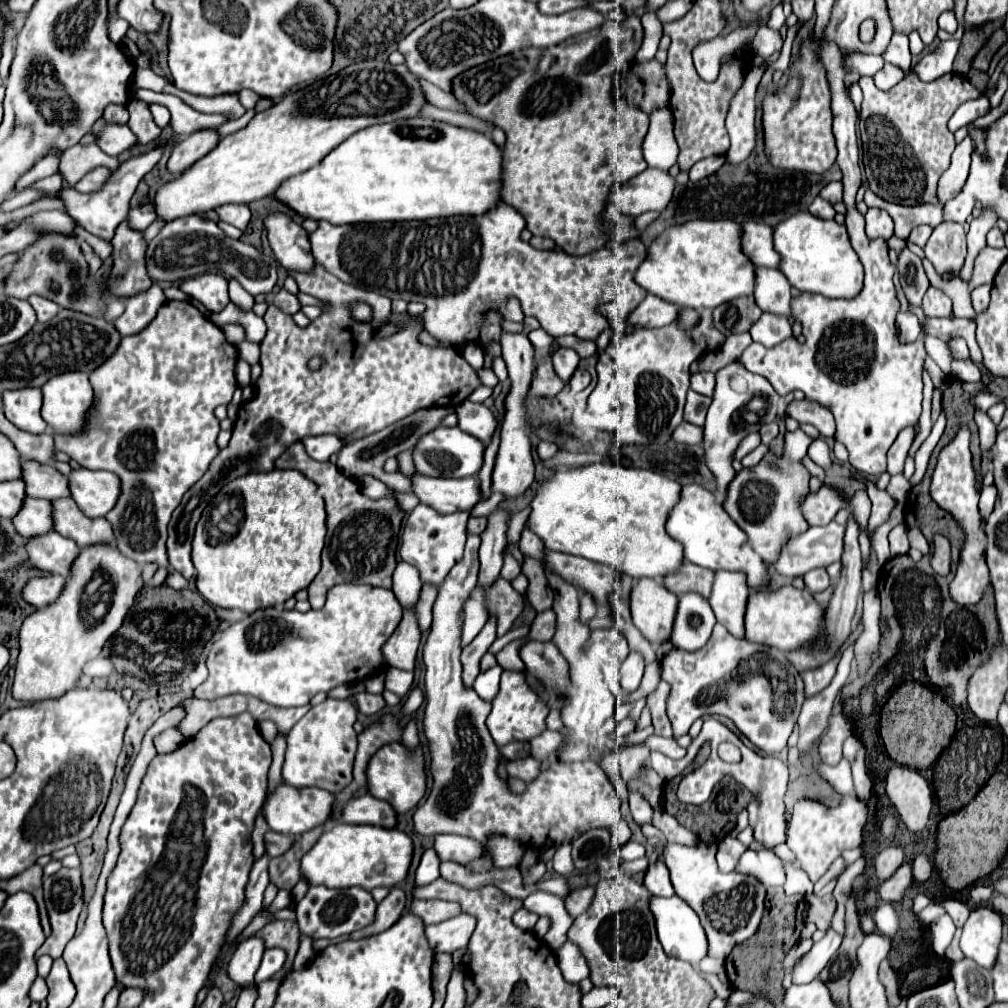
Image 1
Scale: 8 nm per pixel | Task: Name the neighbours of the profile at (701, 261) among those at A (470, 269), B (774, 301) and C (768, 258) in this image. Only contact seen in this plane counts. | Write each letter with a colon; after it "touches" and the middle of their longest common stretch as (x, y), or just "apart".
A: touches (636, 270)
B: touches (754, 280)
C: touches (742, 250)

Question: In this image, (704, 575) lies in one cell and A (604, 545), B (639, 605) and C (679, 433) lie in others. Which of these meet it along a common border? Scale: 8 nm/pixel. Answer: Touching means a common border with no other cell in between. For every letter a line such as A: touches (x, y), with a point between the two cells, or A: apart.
A: touches (673, 571)
B: touches (668, 588)
C: apart

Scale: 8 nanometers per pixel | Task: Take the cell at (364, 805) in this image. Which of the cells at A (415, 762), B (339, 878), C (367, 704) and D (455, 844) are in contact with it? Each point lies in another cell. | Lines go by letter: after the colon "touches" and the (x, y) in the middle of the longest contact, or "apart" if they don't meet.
A: touches (384, 801)
B: touches (367, 824)
C: apart
D: apart

